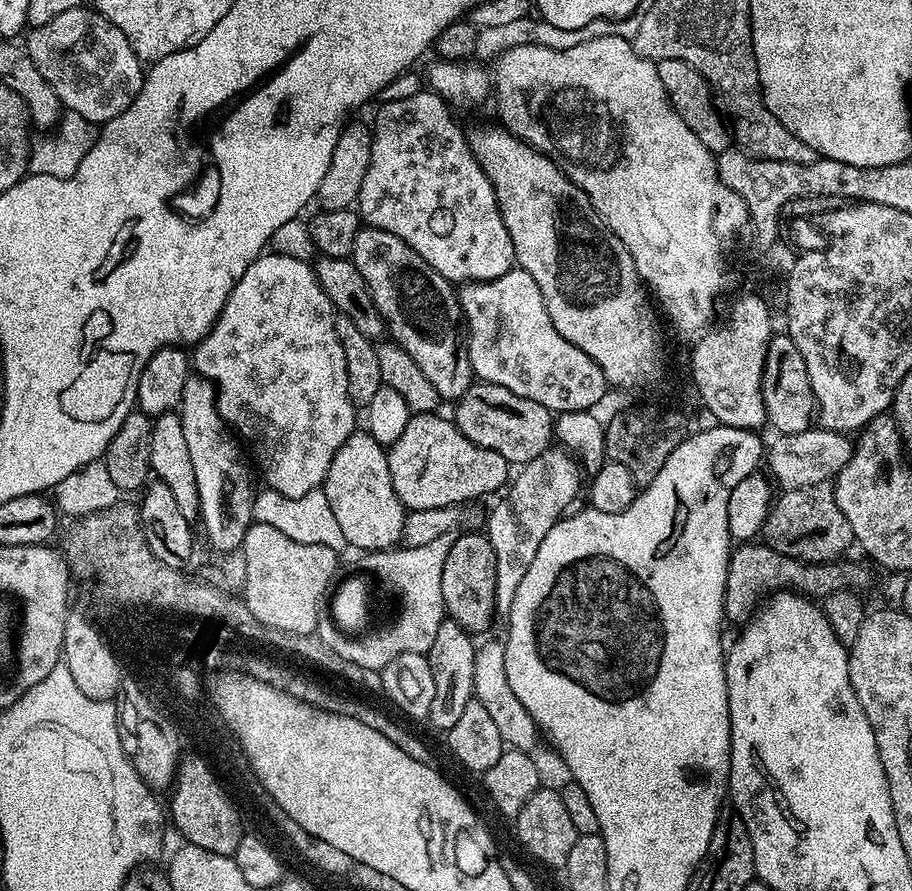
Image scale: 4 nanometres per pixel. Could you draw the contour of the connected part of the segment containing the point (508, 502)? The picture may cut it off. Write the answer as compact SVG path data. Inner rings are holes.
M548 447L533 461L523 465L517 476L515 473L511 477L508 498L489 514L486 535L496 563L497 613L506 614L510 606L514 606L514 594L518 594L518 586L522 578L526 578L526 570L530 570L530 562L534 562L538 546L542 546L542 538L546 538L552 527L573 507L571 504L575 502L576 495L579 492L581 495L580 468L575 459L577 457L563 447Z

